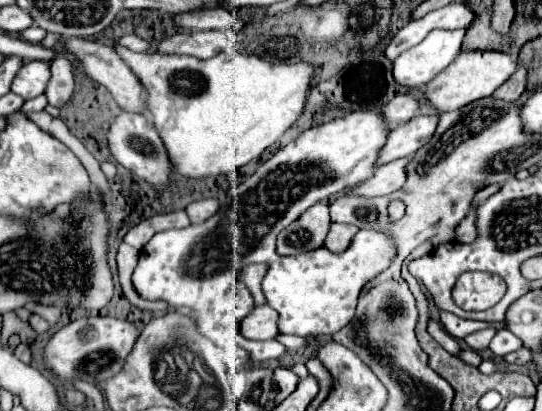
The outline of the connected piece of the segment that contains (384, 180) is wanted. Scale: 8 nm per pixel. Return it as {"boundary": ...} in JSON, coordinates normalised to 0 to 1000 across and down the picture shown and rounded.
{"boundary":[[[758,384],[744,389],[729,389],[721,399],[710,399],[710,404],[699,404],[688,423],[688,433],[681,433],[677,443],[662,448],[659,457],[644,462],[640,472],[651,472],[651,477],[670,477],[670,482],[696,482],[696,477],[718,477],[721,467],[732,462],[732,453],[744,453],[744,438],[747,438],[747,414],[751,414],[751,399],[755,399]]]}

